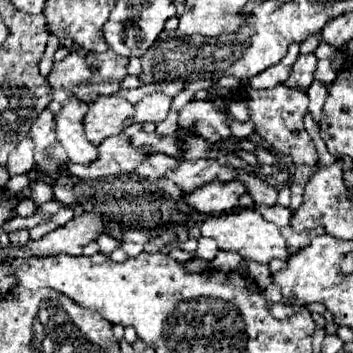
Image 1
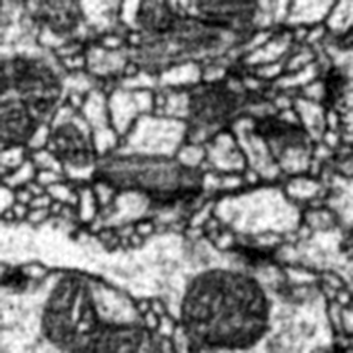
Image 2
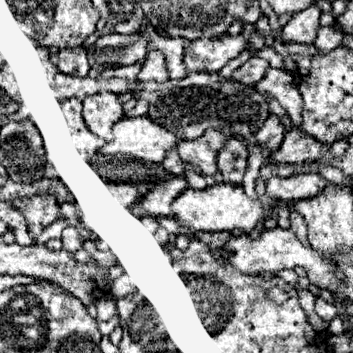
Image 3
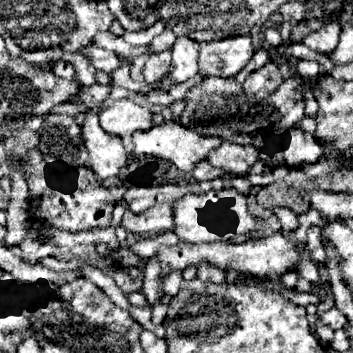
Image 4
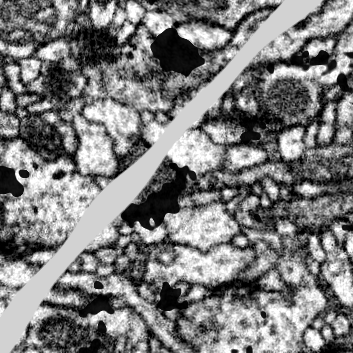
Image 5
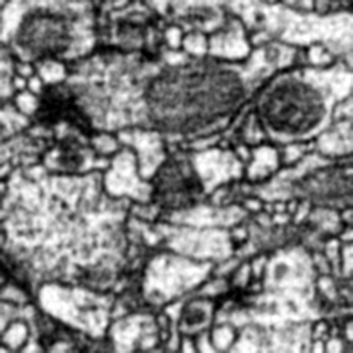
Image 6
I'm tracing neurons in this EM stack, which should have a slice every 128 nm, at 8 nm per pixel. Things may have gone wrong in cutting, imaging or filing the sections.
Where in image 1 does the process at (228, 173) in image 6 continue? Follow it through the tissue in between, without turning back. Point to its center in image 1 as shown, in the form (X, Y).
(116, 157)

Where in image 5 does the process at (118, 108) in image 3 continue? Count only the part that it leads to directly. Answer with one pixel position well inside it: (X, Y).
(121, 122)

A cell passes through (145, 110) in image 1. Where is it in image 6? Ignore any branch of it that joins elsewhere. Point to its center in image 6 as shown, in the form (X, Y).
(196, 44)

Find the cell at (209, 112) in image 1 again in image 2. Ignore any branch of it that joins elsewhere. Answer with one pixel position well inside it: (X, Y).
(259, 157)

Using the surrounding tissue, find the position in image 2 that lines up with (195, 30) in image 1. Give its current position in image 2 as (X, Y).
(202, 7)

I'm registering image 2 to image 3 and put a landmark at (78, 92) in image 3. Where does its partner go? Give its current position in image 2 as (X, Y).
(112, 93)

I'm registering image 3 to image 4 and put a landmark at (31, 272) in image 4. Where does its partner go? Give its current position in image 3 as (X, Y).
(0, 278)

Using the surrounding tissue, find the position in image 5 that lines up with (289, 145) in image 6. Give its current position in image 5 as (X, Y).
(283, 137)

